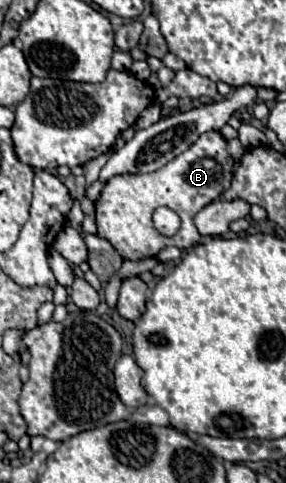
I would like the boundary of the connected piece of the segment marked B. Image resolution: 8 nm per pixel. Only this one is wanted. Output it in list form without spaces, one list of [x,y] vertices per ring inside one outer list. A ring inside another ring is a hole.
[[[219,131],[203,133],[187,151],[177,155],[165,167],[153,173],[141,175],[115,175],[105,183],[97,211],[97,235],[107,239],[123,259],[139,261],[155,257],[163,247],[175,245],[179,249],[191,249],[199,243],[201,235],[193,223],[197,211],[211,201],[219,199],[229,189],[233,177],[233,157],[227,153],[227,143]],[[167,205],[181,217],[181,229],[173,237],[163,237],[155,231],[151,215],[157,207]]]

